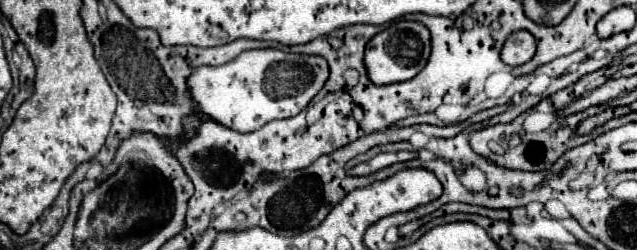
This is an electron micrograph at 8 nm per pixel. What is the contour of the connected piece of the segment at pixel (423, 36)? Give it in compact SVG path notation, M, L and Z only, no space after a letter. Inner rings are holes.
M398 20L392 22L388 28L378 32L364 50L364 66L370 82L376 86L386 86L386 84L396 84L396 82L406 82L414 78L428 62L430 58L430 32L424 24L420 22L408 22L408 20Z

